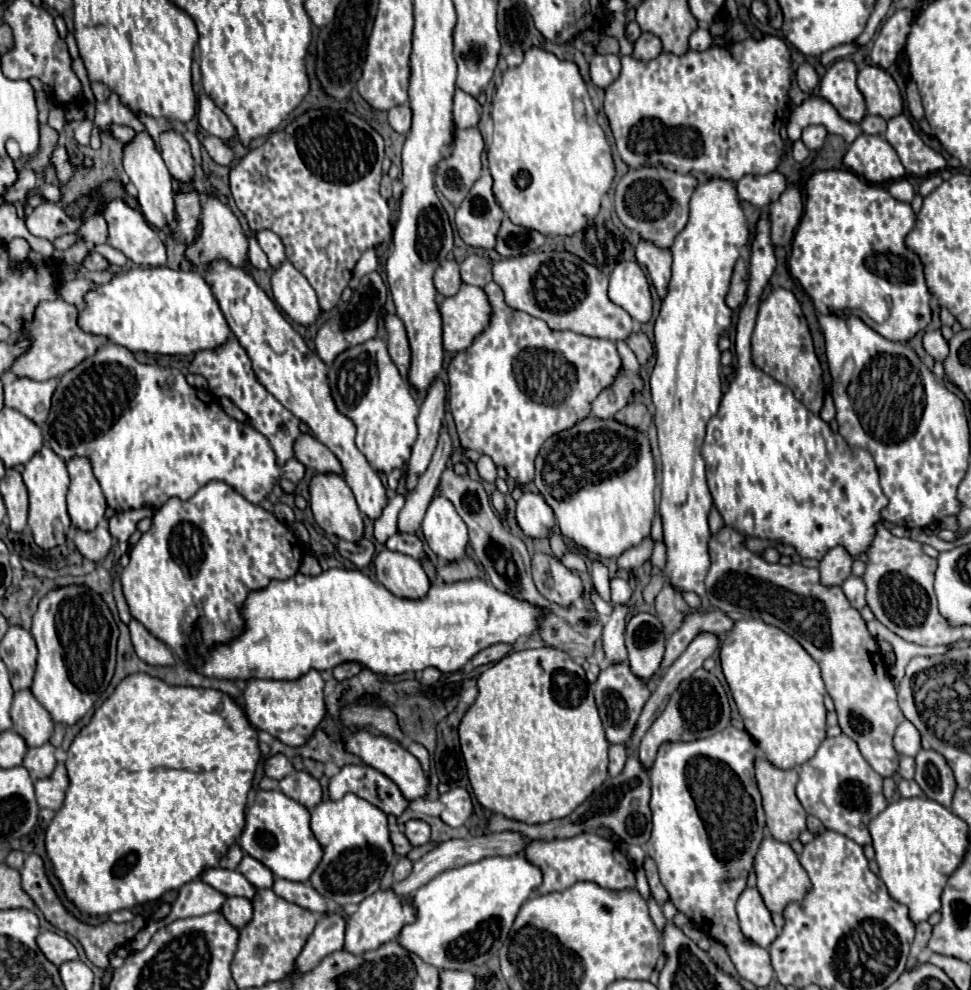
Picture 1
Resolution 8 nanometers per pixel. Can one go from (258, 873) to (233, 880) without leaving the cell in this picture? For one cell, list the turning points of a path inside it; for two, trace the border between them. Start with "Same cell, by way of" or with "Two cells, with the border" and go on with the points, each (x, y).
Two cells, with the border (238, 869), (238, 872), (243, 874), (244, 878), (258, 890)

